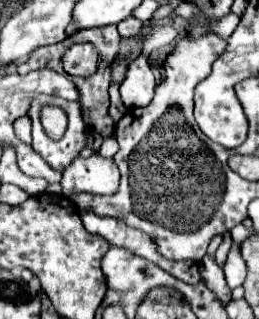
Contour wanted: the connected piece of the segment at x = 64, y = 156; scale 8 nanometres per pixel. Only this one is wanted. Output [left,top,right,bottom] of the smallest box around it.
[28,95,88,172]

